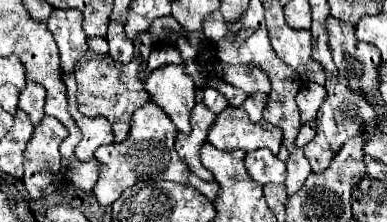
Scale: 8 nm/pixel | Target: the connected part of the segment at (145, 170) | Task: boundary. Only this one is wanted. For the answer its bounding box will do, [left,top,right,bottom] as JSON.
[95,102,195,206]

